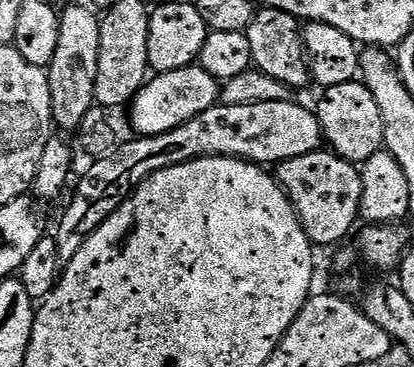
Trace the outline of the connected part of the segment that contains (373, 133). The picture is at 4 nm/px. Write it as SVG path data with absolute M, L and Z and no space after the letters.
M352 82L333 86L322 93L323 101L317 107L319 124L323 127L324 141L329 145L330 151L344 160L361 166L373 154L377 154L384 147L383 135L385 126L381 110L377 108L377 98L361 82Z

